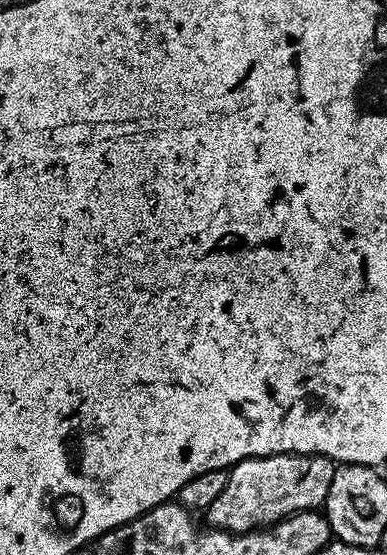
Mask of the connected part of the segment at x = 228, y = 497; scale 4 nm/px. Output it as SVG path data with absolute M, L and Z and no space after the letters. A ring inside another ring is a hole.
M255 455L228 471L226 489L206 512L206 523L217 531L258 531L299 511L323 508L337 464L325 455Z

